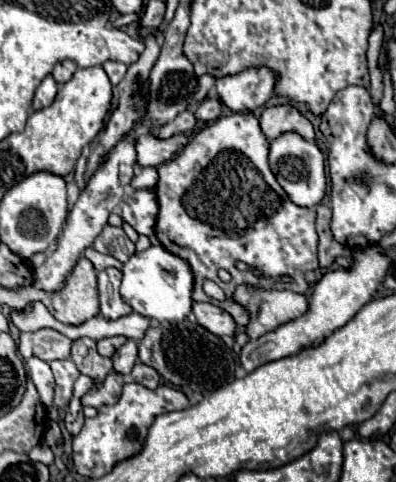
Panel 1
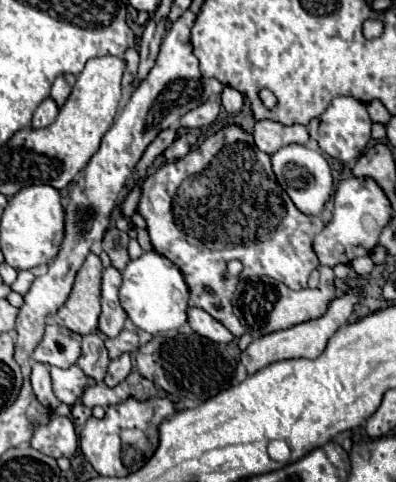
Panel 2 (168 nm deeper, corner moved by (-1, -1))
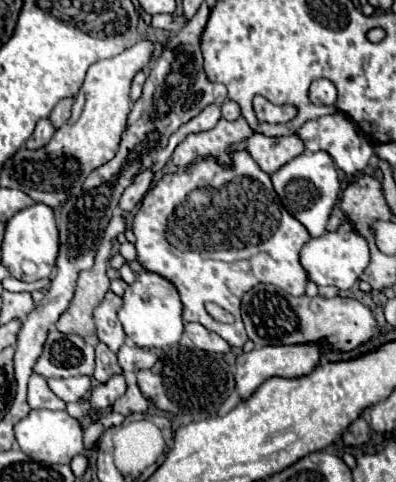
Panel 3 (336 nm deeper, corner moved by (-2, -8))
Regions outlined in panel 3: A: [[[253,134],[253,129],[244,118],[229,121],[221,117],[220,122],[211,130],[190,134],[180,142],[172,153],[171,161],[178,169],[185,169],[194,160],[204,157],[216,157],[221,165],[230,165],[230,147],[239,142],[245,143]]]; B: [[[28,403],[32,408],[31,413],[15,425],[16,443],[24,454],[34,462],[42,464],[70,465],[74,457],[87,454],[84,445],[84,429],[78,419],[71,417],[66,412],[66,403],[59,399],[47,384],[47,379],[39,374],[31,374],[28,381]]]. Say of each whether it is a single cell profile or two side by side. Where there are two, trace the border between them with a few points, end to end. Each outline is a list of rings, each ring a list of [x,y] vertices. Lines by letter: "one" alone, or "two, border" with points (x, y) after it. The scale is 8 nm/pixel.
A: one
B: two, border (32, 409), (49, 410), (65, 410)

